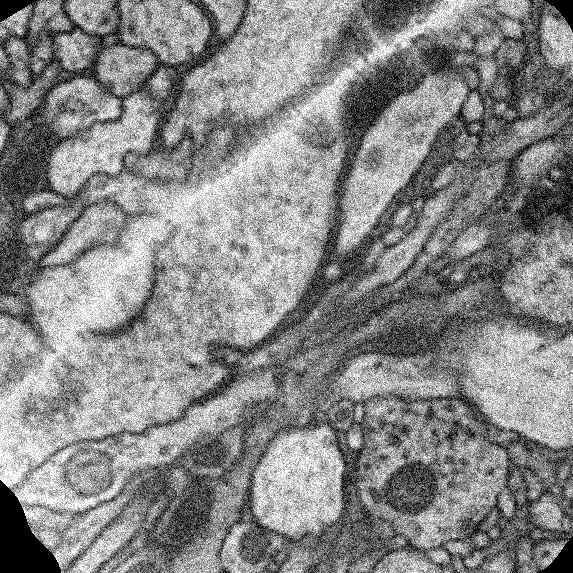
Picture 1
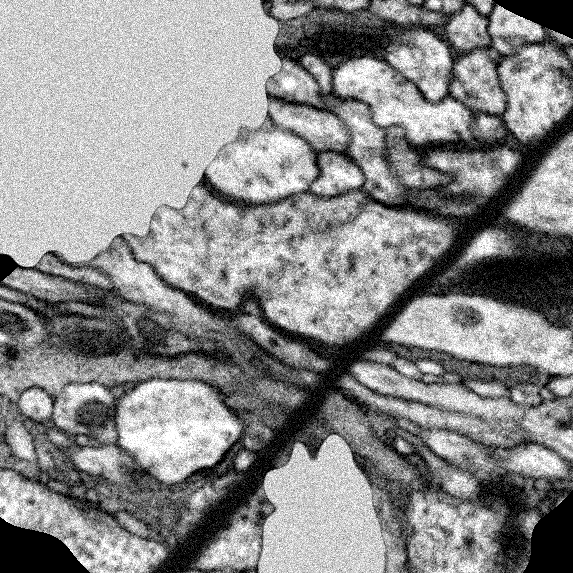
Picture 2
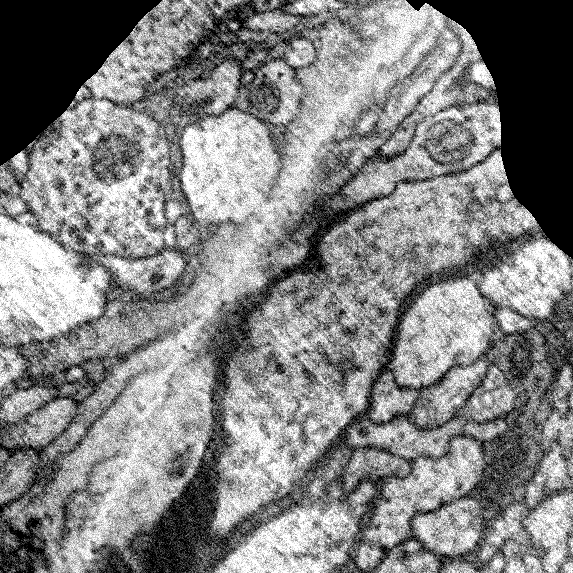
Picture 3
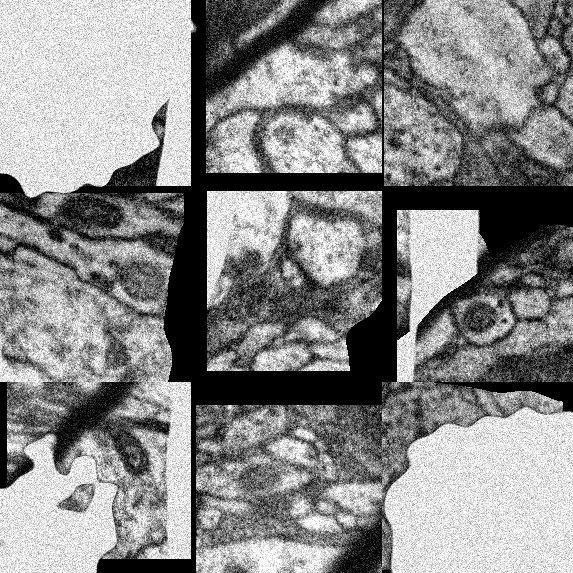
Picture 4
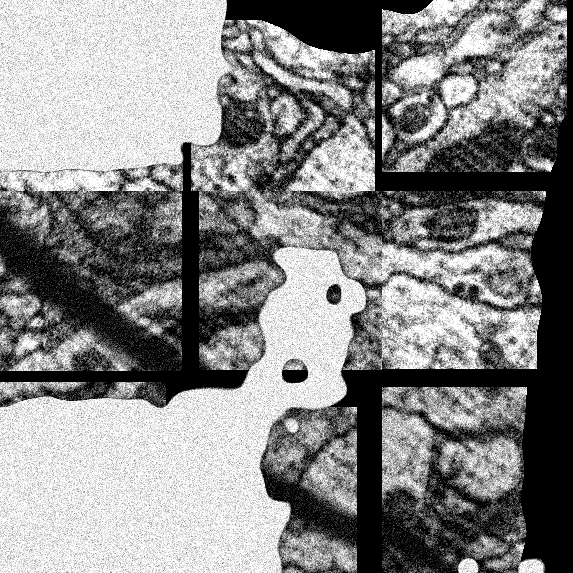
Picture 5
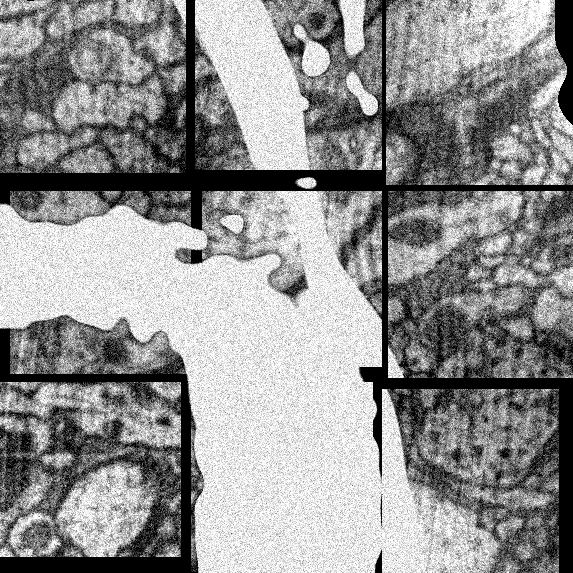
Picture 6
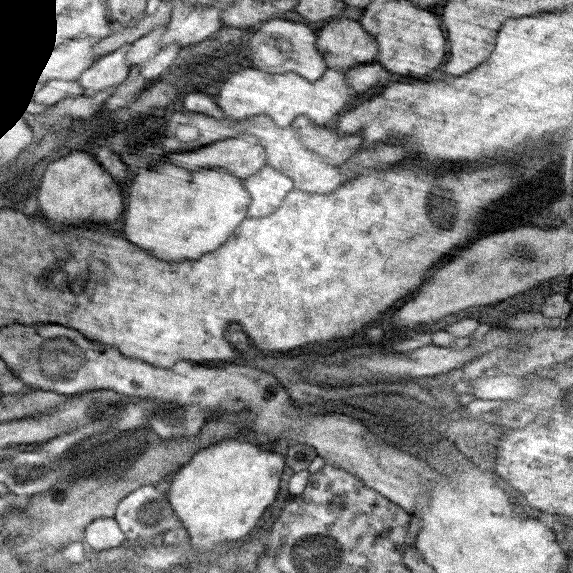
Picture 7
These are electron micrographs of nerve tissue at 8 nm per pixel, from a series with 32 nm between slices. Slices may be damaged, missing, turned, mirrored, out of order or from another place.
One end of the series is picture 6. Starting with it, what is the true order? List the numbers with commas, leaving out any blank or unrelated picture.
6, 5, 4, 7, 1, 2, 3

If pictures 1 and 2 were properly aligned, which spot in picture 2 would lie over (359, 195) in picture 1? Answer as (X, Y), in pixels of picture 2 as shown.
(423, 317)

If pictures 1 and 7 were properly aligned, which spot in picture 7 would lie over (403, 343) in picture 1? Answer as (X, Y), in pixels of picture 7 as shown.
(392, 433)

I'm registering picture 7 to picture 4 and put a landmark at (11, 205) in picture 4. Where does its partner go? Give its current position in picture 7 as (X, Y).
(175, 406)

